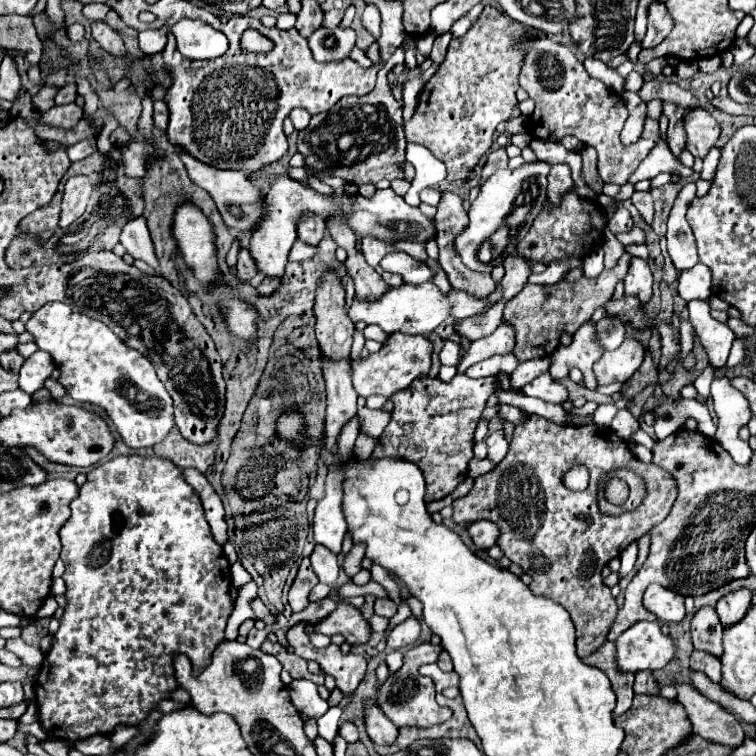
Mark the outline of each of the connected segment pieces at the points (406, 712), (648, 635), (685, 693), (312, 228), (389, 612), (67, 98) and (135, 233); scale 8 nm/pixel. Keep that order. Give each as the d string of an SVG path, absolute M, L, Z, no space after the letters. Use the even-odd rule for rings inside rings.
M421 642L419 646L411 648L405 652L405 662L401 666L399 672L391 674L391 678L387 680L387 684L383 686L383 692L377 696L379 706L383 708L383 712L387 712L387 718L395 724L395 726L419 726L419 728L429 728L435 724L445 722L451 716L451 710L447 706L439 706L435 700L435 686L431 678L423 678L421 674L417 674L417 668L425 662L437 662L439 654L443 652L441 644L431 644L431 642Z
M657 622L633 624L615 640L615 662L621 674L659 670L673 658L675 646Z
M675 684L675 688L679 692L677 702L685 706L685 712L693 724L693 732L697 736L729 748L739 748L743 744L743 728L731 712L687 684Z
M307 216L307 218L301 218L299 224L297 224L297 236L299 240L307 242L309 246L317 246L319 240L323 238L323 232L325 232L325 218L323 216Z
M377 598L377 602L375 602L375 614L377 616L393 618L395 612L397 612L397 604L391 598Z
M71 80L67 82L59 92L57 92L57 98L55 98L55 104L67 104L67 102L75 102L77 98L77 84Z
M135 218L131 220L123 232L121 232L121 244L125 246L125 250L135 258L135 260L143 260L147 262L151 268L159 268L155 250L153 250L153 242L149 236L149 228L145 224L145 218Z

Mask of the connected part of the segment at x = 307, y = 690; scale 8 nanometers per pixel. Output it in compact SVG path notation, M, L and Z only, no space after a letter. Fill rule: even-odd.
M293 680L289 686L291 700L295 702L295 708L311 718L321 718L329 710L327 700L323 700L317 692L317 686L311 684L311 680Z

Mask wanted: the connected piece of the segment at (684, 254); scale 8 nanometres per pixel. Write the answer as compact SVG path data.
M687 184L681 190L679 198L675 200L675 206L673 206L673 210L669 214L669 222L667 222L667 252L673 260L673 266L679 272L685 272L699 262L695 236L693 236L691 226L685 220L687 208L693 198L695 198L695 184Z

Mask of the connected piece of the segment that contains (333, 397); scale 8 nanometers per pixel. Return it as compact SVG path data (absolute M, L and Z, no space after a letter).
M325 360L323 376L327 382L327 418L325 418L325 450L331 454L337 446L343 426L357 414L357 392L351 386L349 360Z

